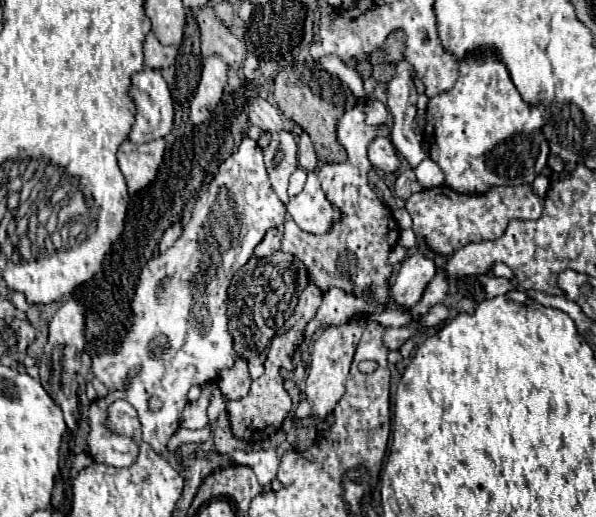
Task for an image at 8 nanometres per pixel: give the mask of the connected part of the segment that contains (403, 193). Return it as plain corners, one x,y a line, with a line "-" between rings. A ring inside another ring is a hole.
403,171
395,181
395,195
401,199
407,199
411,193
417,193
419,189
421,185
417,183
413,171

